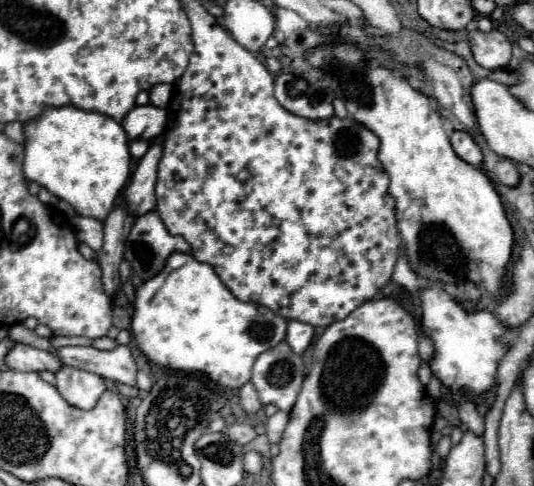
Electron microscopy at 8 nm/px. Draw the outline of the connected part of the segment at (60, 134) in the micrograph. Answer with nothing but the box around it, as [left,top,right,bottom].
[24,105,130,219]

